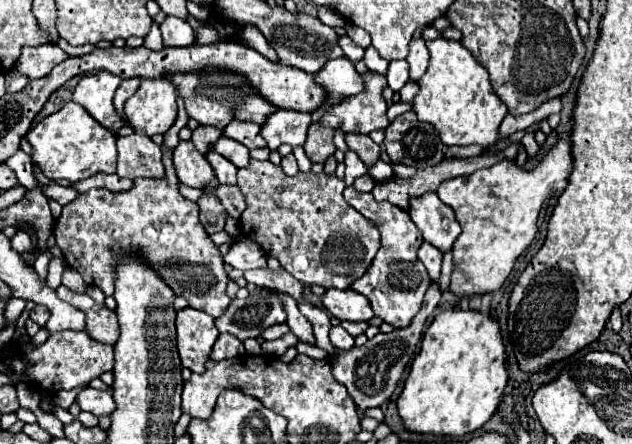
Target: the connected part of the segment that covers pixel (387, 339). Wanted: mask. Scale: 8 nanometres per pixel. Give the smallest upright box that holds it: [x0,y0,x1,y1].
[332,284,442,416]

